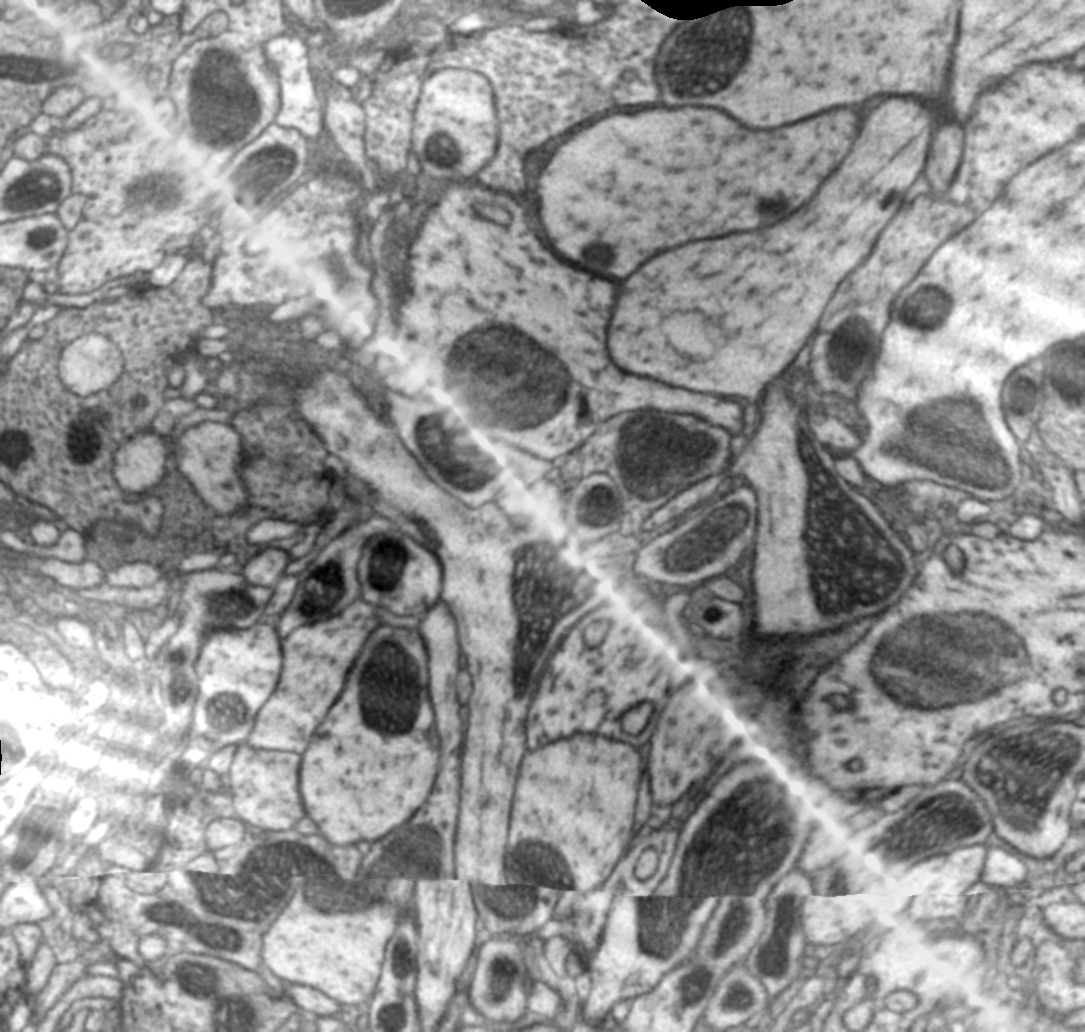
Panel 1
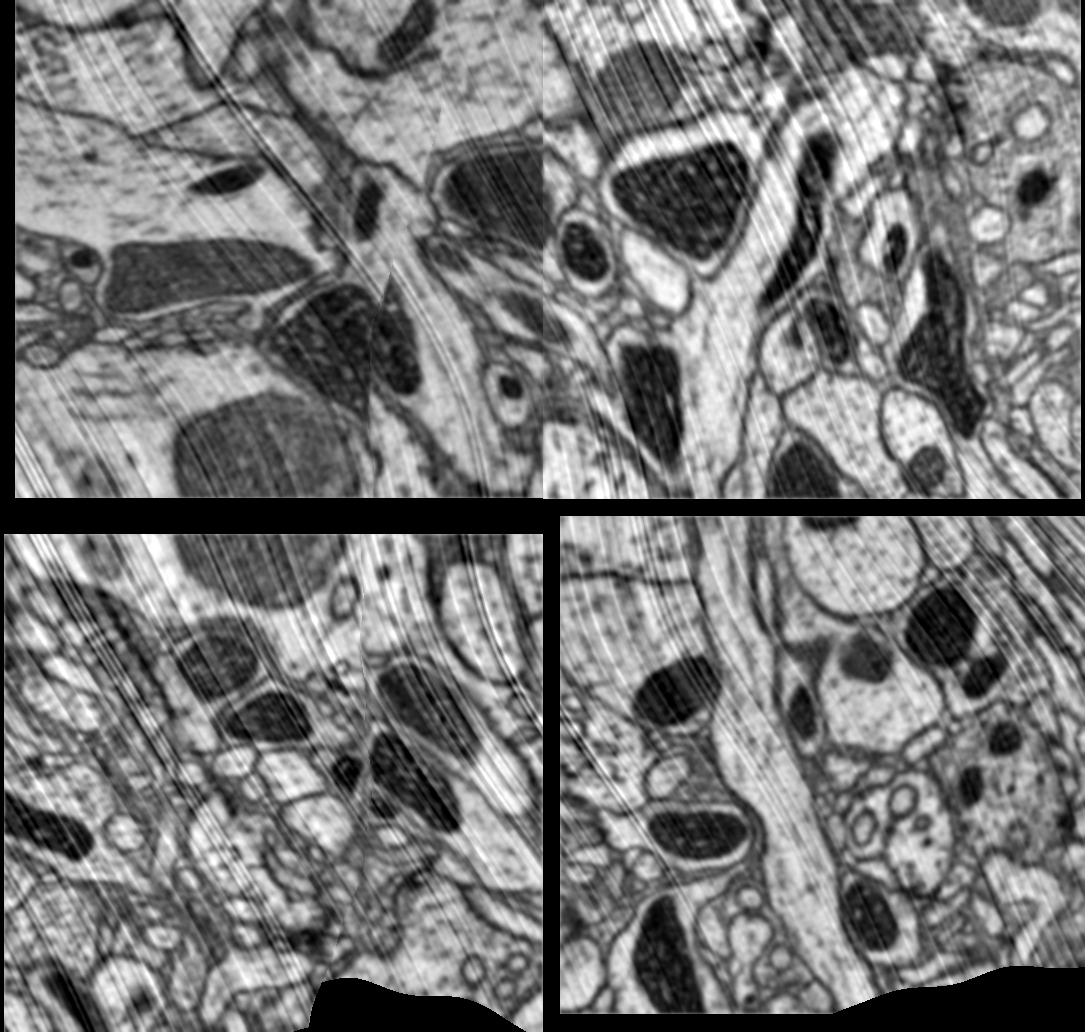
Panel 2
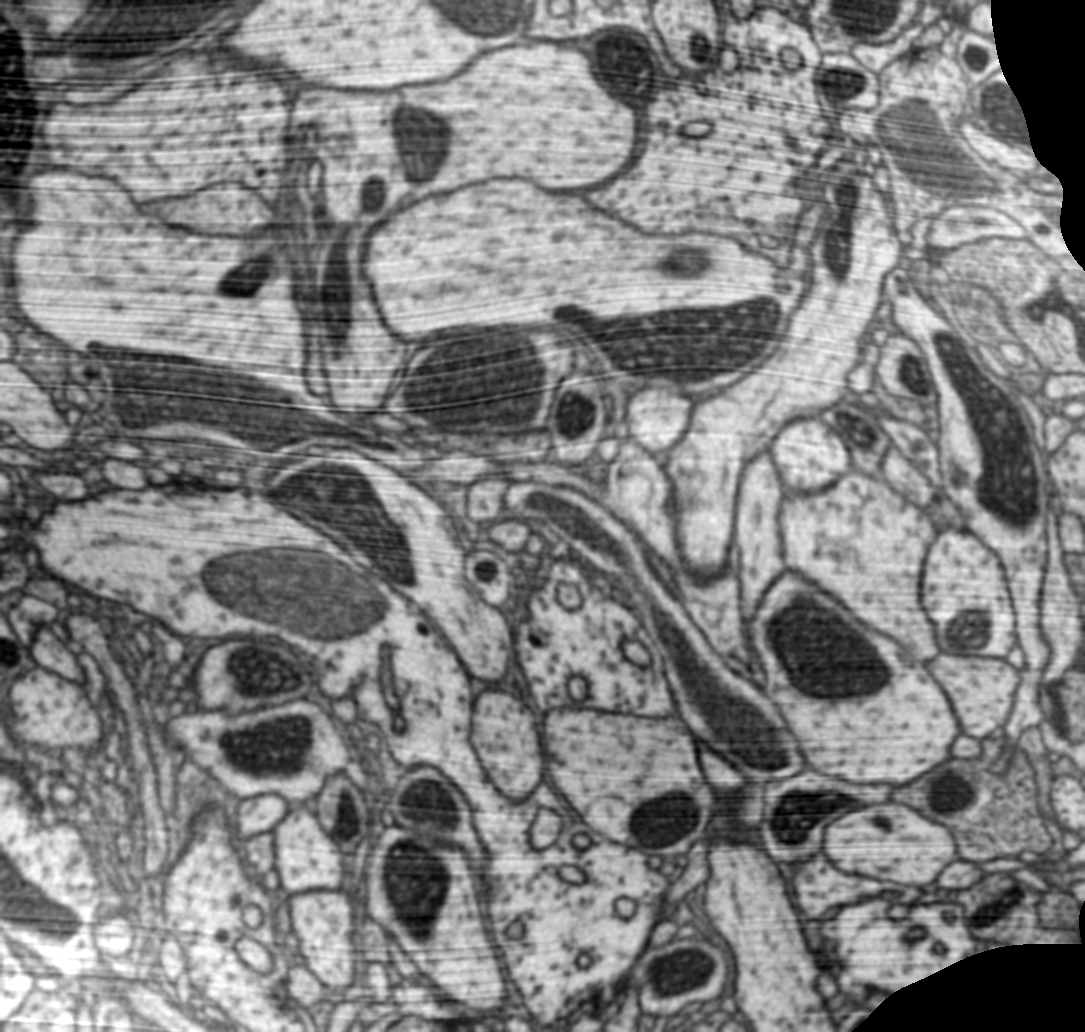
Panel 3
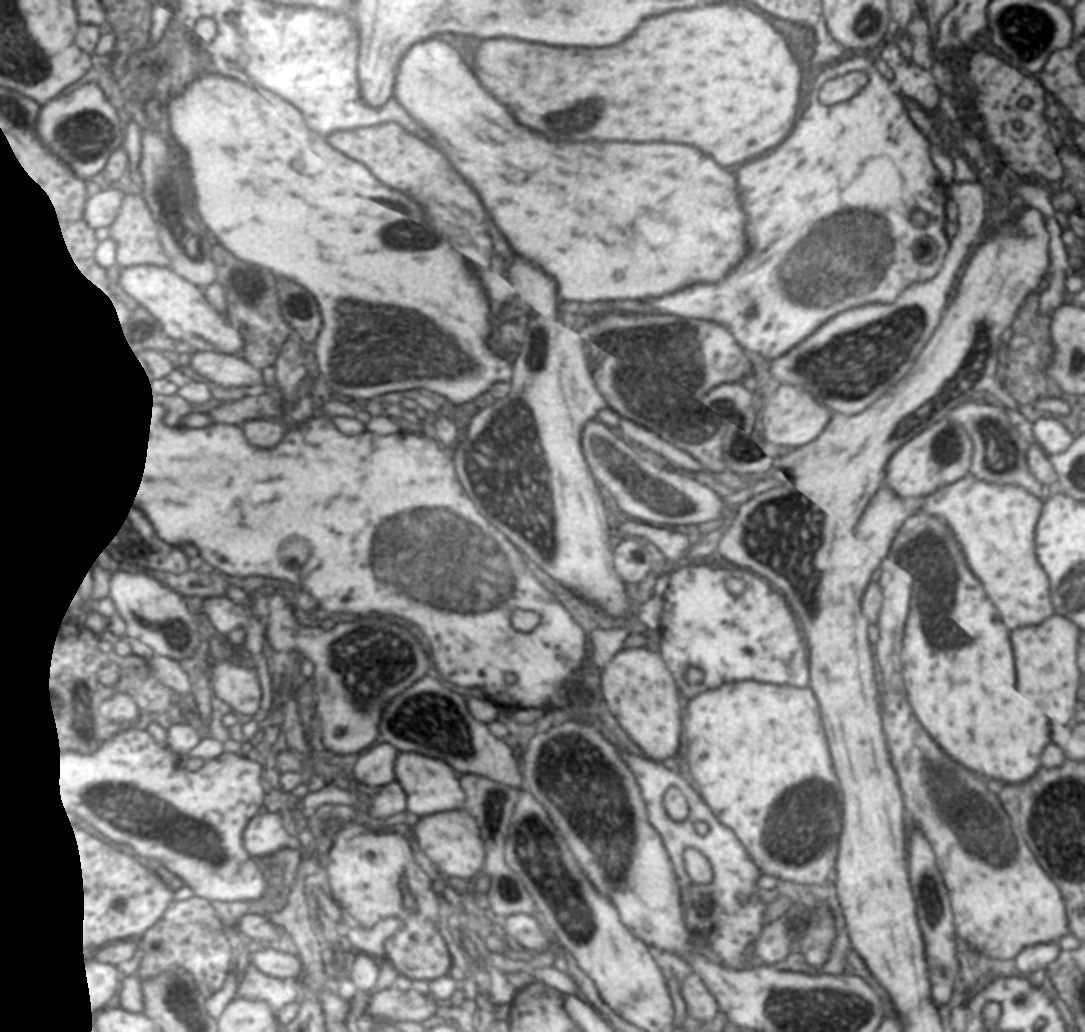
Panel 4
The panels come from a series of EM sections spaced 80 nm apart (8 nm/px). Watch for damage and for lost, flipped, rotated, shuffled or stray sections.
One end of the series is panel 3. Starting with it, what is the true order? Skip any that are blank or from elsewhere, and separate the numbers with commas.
3, 2, 4, 1

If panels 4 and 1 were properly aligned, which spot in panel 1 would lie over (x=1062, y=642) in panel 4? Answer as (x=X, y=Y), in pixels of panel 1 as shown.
(x=246, y=760)

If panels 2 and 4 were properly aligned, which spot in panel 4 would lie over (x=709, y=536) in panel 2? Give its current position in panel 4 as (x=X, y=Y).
(x=825, y=641)

